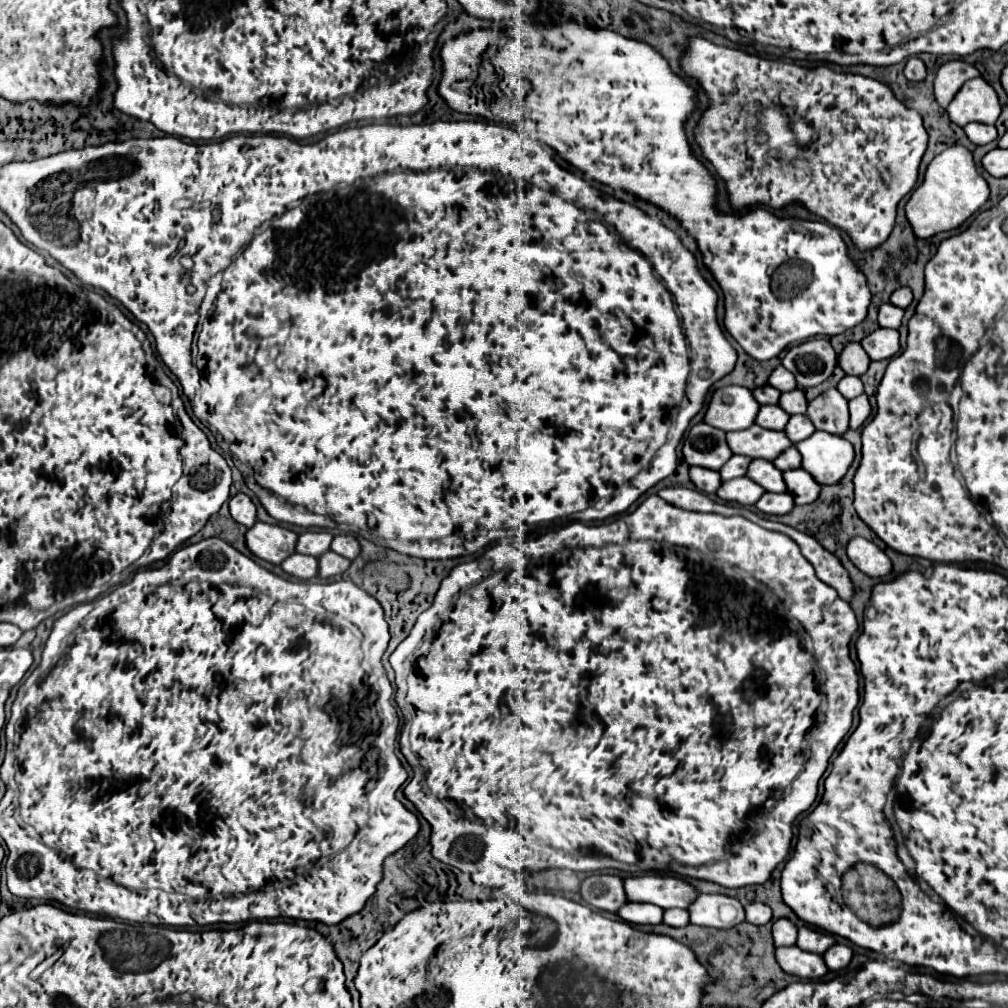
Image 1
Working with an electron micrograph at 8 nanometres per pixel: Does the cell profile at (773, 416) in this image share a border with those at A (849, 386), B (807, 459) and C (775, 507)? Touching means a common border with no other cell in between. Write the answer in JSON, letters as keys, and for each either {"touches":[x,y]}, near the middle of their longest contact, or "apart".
{"A":"apart","B":"apart","C":"apart"}

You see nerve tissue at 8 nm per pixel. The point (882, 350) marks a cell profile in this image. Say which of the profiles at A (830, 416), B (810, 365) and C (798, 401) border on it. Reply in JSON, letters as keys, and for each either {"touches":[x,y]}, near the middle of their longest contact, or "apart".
{"A":"apart","B":"apart","C":"apart"}

